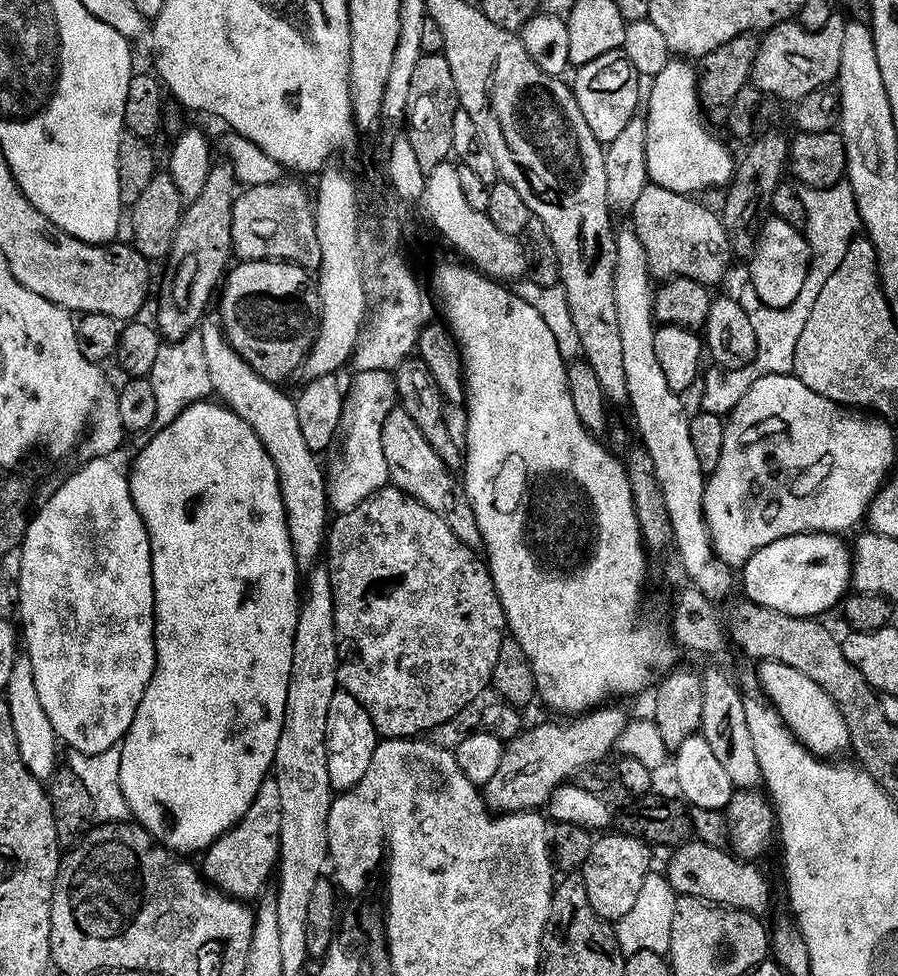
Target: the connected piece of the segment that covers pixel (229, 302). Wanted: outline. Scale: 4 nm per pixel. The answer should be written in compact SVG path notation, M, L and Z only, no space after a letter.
M245 260L237 263L227 273L218 296L218 320L228 338L228 344L263 380L269 380L277 386L283 385L283 380L290 379L295 372L297 375L303 369L306 358L316 345L316 339L320 337L320 289L317 281L313 277L311 280L308 276L311 276L309 269L299 268L295 262Z

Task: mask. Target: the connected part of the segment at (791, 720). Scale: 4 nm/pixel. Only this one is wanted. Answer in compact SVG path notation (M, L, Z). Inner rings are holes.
M764 662L759 665L760 684L763 695L769 704L778 710L778 714L786 722L786 726L796 735L797 740L809 748L815 756L836 758L839 752L848 752L852 747L852 739L846 730L846 718L842 718L842 710L818 686L818 682L810 682L806 674L798 674L798 670L790 670L790 666Z

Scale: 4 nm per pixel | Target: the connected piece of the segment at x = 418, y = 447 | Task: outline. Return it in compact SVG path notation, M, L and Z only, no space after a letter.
M401 407L395 408L386 418L386 426L382 430L382 450L386 454L388 479L401 492L412 496L422 506L434 510L450 530L464 543L467 548L480 550L484 548L482 530L478 526L478 518L474 514L474 506L470 502L465 485L458 479L457 473L442 462L442 458L426 442L426 434L418 430L418 425L410 414Z

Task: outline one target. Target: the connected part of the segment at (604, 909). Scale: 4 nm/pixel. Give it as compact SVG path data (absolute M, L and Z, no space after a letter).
M603 835L593 843L590 858L584 864L582 875L590 904L595 912L608 923L617 924L630 914L631 908L638 902L639 891L653 869L651 866L654 852L651 845L634 839L633 836L610 835Z

